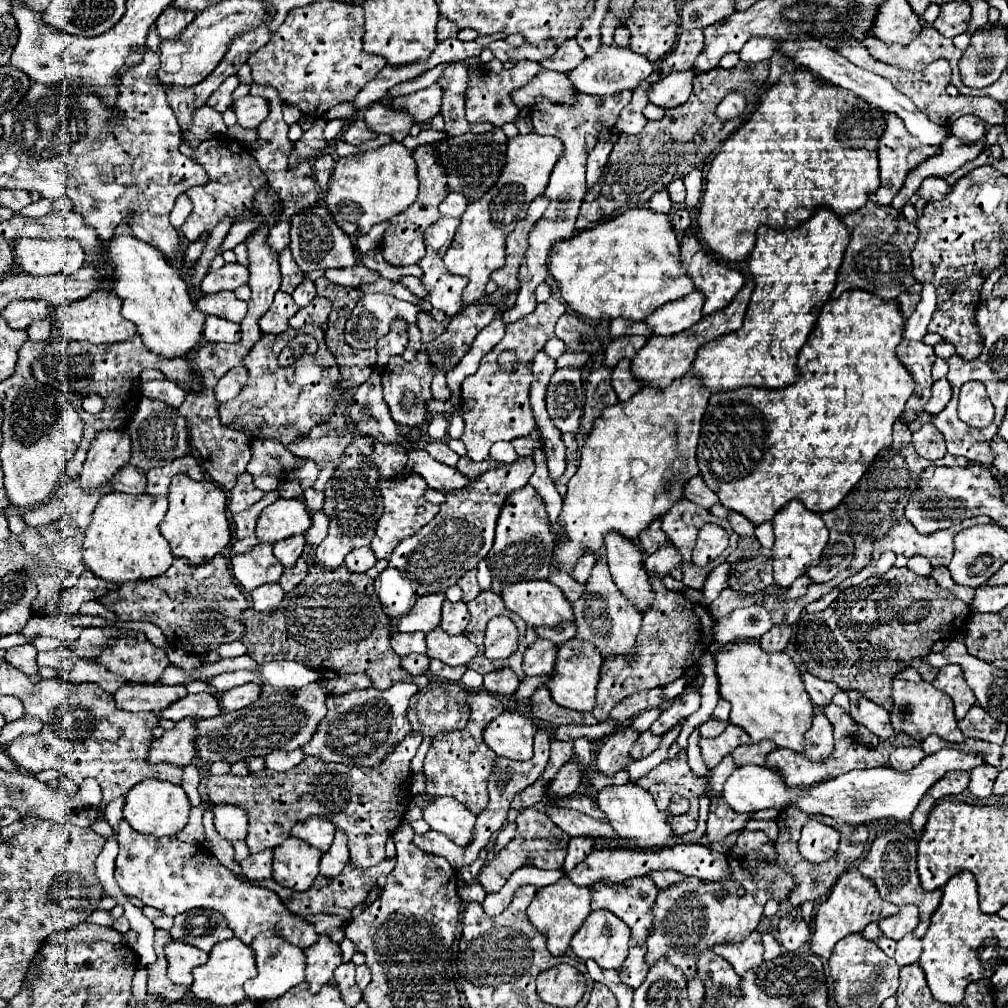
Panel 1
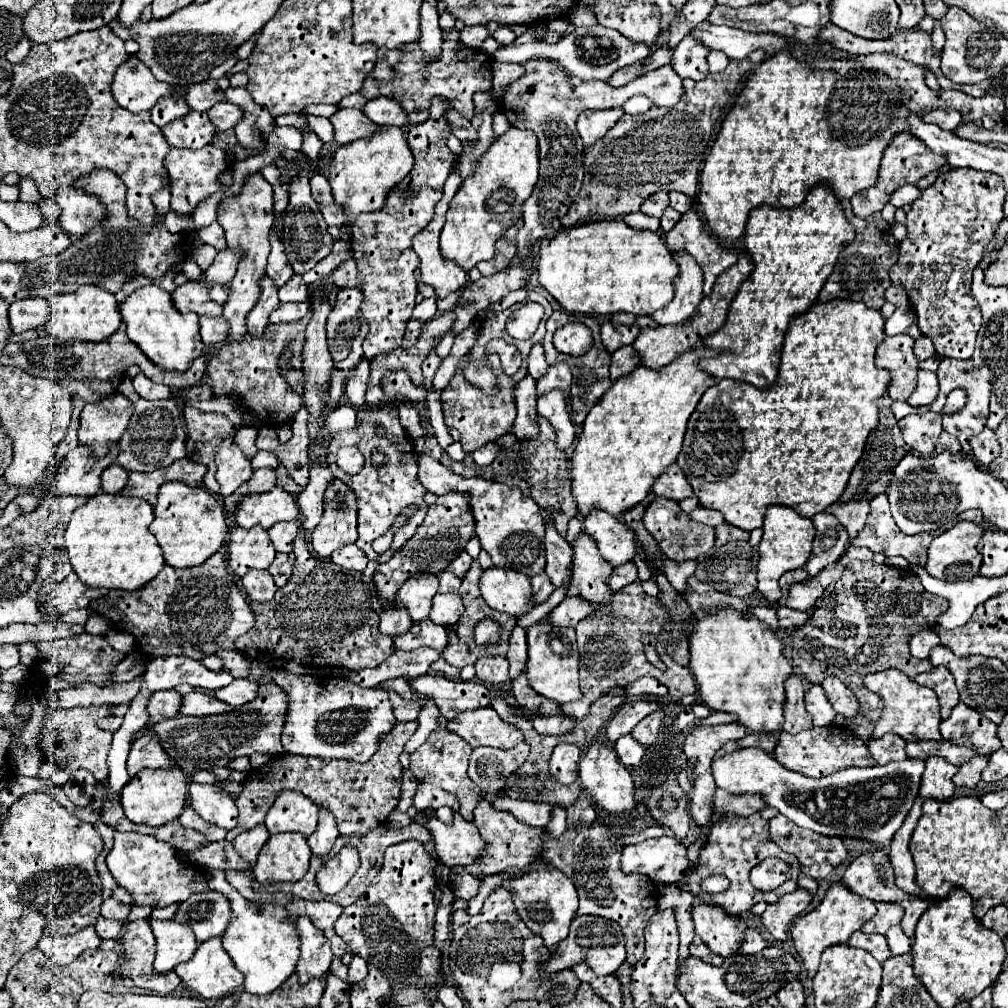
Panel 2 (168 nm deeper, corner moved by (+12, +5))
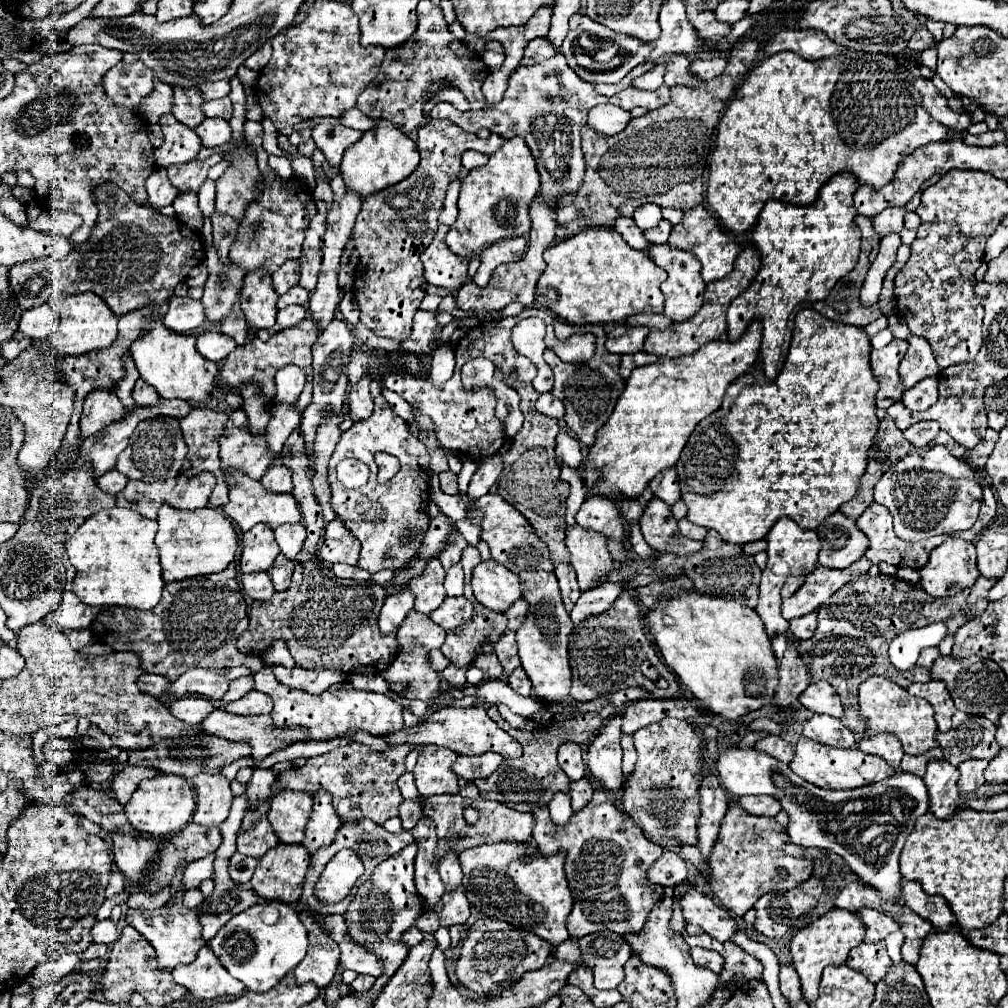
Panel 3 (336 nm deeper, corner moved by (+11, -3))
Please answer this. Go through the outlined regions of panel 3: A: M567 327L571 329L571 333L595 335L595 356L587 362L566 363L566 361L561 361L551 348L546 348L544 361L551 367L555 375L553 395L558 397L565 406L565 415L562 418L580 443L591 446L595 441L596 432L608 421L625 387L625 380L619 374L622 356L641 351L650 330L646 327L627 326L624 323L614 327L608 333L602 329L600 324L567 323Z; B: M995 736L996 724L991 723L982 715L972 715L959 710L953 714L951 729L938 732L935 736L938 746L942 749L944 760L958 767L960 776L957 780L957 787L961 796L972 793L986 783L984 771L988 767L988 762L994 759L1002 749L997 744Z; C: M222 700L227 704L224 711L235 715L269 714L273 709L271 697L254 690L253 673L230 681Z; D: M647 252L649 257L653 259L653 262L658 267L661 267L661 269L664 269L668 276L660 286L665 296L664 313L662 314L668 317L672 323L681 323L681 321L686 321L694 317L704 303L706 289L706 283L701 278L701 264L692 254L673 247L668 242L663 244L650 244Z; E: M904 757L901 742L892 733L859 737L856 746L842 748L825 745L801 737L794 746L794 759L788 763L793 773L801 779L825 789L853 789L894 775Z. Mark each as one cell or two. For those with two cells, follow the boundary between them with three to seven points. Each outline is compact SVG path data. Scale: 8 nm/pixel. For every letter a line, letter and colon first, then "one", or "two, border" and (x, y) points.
A: two, border (607, 333), (604, 346), (610, 352), (621, 356)
B: two, border (987, 762), (982, 758), (969, 758), (958, 766)
C: two, border (253, 690), (249, 690), (239, 698), (226, 703)
D: one
E: two, border (855, 746), (868, 754), (881, 756), (896, 769)

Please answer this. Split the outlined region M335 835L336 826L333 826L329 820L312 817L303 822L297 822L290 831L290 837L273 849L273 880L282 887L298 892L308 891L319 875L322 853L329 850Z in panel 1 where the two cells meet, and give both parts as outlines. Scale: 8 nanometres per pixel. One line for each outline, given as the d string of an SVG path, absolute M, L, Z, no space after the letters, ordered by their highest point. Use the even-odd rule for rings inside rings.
M312 817L303 822L297 822L292 827L290 835L299 838L300 841L307 842L320 853L325 853L332 845L333 838L336 835L336 826L333 826L329 820Z
M290 835L273 849L272 878L282 887L308 891L319 875L321 856L319 850Z

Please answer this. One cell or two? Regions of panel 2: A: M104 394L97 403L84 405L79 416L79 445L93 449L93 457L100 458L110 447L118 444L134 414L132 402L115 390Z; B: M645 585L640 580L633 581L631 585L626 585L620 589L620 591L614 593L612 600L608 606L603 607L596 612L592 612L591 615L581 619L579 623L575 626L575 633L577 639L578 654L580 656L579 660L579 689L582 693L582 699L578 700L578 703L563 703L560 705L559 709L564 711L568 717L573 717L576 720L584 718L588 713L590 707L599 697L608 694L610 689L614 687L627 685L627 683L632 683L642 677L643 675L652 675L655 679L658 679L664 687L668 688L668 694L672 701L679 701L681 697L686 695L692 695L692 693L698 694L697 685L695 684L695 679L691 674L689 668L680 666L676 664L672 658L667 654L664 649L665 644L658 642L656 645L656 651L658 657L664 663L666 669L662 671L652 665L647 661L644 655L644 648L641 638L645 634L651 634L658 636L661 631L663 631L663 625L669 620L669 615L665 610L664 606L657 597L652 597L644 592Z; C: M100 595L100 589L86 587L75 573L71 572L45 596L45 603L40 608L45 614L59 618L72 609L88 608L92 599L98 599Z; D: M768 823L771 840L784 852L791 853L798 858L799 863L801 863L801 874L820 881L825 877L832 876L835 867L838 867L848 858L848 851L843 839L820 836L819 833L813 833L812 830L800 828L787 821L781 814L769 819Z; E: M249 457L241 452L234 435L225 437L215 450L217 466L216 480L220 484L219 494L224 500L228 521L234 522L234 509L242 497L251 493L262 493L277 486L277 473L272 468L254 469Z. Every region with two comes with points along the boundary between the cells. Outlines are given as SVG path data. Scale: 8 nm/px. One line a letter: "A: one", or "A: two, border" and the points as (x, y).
A: one
B: one
C: one
D: one
E: two, border (255, 470), (245, 482), (226, 497)

